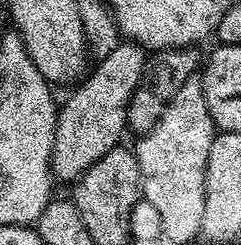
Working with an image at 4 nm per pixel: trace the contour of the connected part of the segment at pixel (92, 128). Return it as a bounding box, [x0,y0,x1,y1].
[50,41,147,184]

